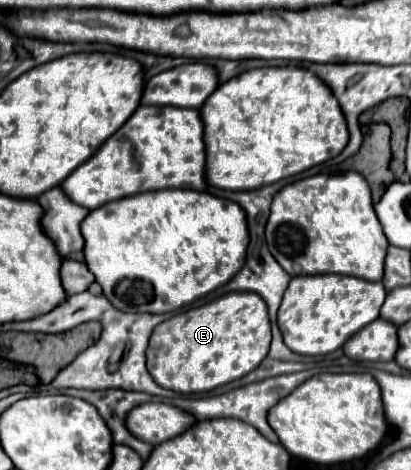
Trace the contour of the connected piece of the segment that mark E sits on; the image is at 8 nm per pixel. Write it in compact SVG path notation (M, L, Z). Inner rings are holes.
M229 292L209 304L203 304L199 308L189 308L161 322L153 330L149 340L147 368L153 380L167 390L181 392L181 394L209 392L217 386L239 380L251 370L255 370L261 364L261 360L267 356L269 344L271 344L271 324L269 324L267 306L263 298L253 292Z

